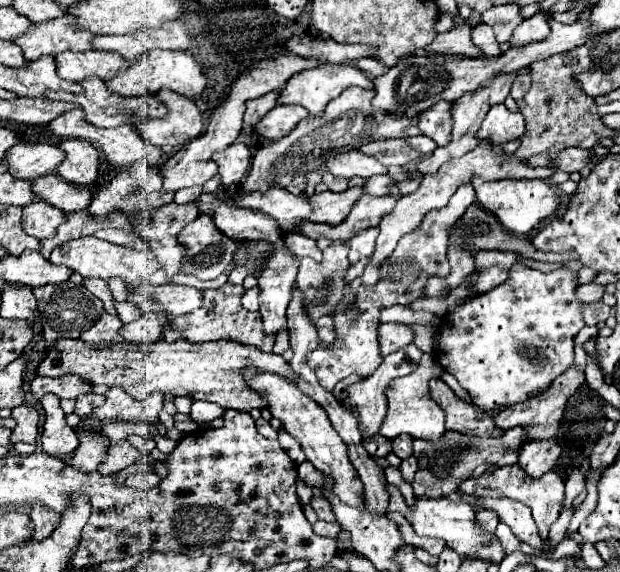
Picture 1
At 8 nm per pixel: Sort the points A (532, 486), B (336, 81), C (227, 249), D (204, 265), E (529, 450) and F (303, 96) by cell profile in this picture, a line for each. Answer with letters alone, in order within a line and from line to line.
A
B F
C D
E

